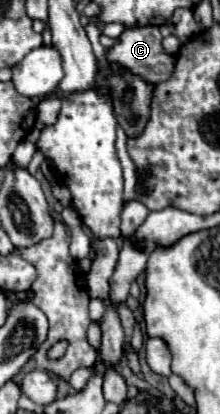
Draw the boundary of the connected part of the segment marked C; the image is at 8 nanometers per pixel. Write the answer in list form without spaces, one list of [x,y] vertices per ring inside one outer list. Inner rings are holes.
[[[159,27],[125,29],[117,43],[107,49],[107,59],[121,63],[147,83],[161,83],[171,77],[175,57],[163,53]]]

